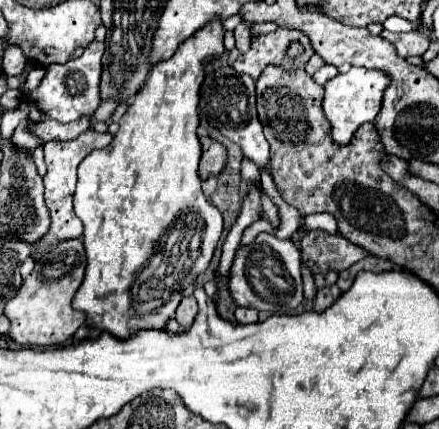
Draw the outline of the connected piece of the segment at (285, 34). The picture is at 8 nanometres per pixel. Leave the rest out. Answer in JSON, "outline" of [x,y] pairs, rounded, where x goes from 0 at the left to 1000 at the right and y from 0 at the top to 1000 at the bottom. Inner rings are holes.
{"outline":[[[638,65],[638,70],[615,75],[615,79],[579,84],[569,121],[551,126],[547,131],[551,145],[533,145],[528,154],[533,154],[533,163],[542,163],[551,172],[565,172],[565,177],[574,177],[583,186],[597,172],[597,163],[606,154],[615,154],[615,149],[651,159],[656,168],[665,168],[665,163],[692,159],[697,145],[711,131],[715,131],[715,117],[711,117],[711,103],[702,98],[697,79],[683,79],[679,70],[647,70],[647,65]],[[661,93],[683,93],[692,103],[697,121],[692,121],[688,135],[674,135],[674,140],[651,140],[647,135],[647,117],[661,103]]]}

